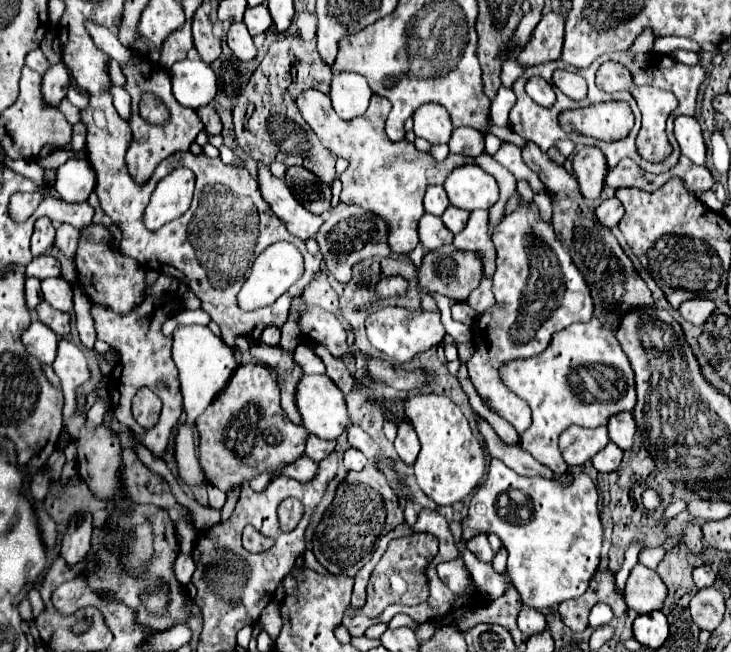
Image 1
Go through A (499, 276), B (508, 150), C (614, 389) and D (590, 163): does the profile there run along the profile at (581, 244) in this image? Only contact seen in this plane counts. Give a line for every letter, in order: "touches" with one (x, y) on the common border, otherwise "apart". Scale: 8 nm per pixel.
A: touches (576, 267)
B: touches (533, 171)
C: touches (602, 322)
D: touches (579, 189)

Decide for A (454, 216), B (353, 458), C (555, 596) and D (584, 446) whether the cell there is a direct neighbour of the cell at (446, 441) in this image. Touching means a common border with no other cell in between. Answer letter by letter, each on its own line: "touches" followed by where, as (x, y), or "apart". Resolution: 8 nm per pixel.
A: apart
B: apart
C: touches (479, 482)
D: apart

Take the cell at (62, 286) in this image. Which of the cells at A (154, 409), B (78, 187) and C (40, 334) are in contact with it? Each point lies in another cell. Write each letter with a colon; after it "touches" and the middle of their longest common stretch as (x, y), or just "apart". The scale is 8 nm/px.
A: apart
B: apart
C: apart

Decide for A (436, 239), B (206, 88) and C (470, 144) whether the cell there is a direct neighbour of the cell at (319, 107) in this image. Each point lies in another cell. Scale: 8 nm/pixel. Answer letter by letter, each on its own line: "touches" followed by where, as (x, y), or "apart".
A: touches (417, 226)
B: apart
C: touches (462, 153)

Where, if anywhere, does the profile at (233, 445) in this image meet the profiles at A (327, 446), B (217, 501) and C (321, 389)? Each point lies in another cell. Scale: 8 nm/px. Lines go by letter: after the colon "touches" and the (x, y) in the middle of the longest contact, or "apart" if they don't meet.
A: touches (305, 444)
B: touches (217, 487)
C: touches (306, 428)

